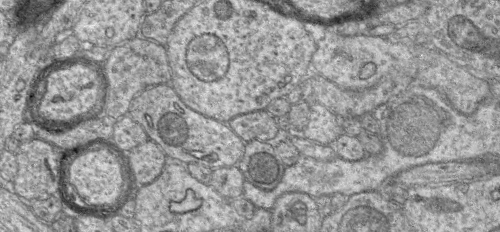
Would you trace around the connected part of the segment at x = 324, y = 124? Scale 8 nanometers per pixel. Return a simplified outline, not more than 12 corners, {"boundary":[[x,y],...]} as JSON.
{"boundary":[[311,104],[304,138],[332,145],[343,134],[340,118]]}

